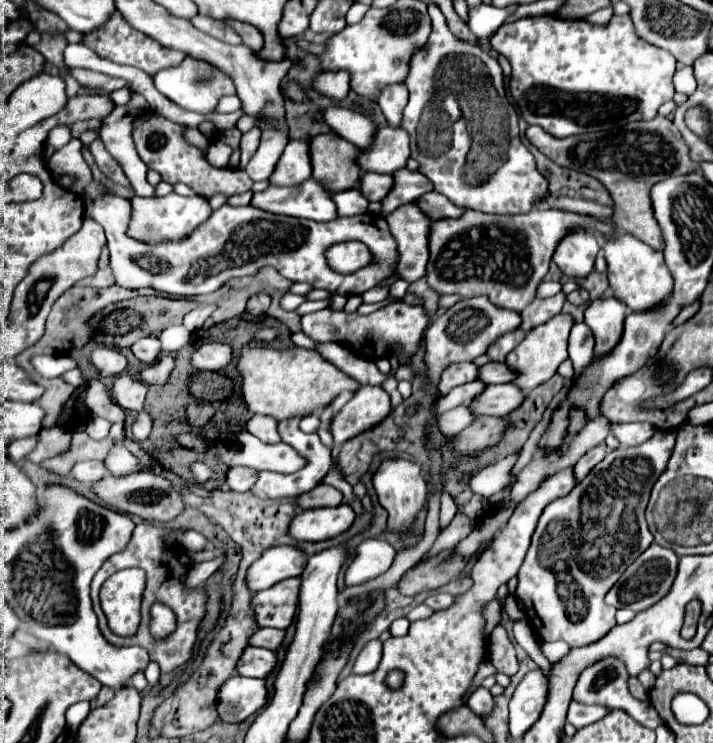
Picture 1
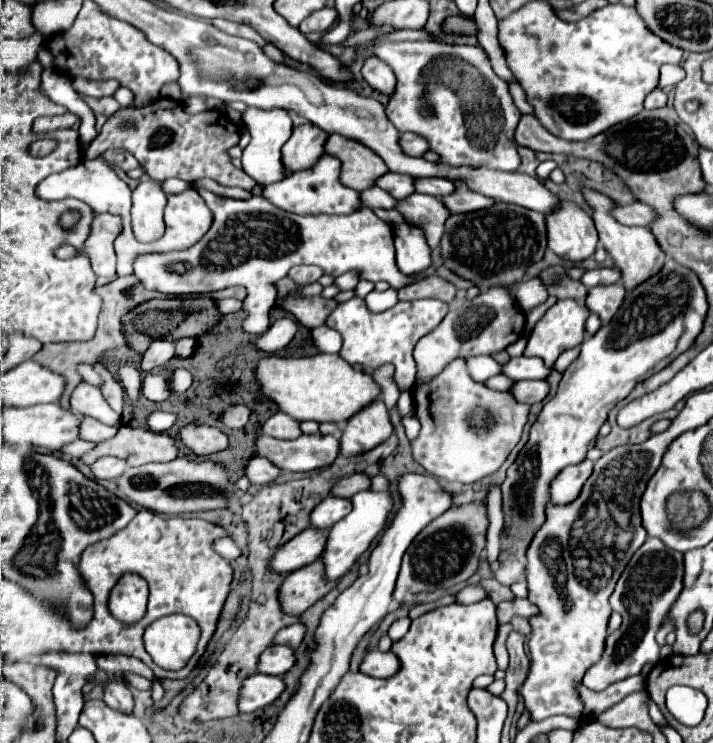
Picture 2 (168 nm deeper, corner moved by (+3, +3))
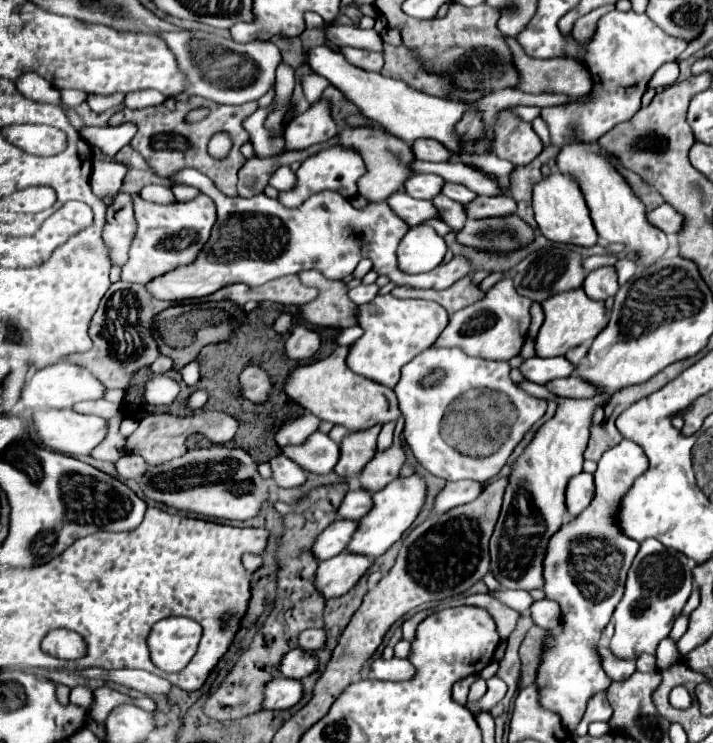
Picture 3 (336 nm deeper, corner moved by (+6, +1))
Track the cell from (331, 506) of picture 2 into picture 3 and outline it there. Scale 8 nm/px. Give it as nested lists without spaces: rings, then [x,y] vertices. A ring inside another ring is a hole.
[[[358,488],[354,492],[348,492],[342,506],[340,506],[340,518],[356,518],[360,520],[364,514],[368,514],[372,508],[372,492],[366,488]]]

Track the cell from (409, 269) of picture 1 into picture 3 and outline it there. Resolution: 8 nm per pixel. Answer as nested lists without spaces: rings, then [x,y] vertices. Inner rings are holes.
[[[440,194],[438,198],[434,198],[434,206],[438,206],[438,210],[442,210],[442,218],[448,226],[452,226],[456,232],[462,230],[466,218],[468,218],[466,210],[464,210],[464,204],[460,204],[456,200],[450,200],[444,194]]]

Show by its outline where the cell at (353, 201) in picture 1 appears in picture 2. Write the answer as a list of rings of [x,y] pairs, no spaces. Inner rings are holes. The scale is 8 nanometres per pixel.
[[[367,188],[361,194],[361,206],[363,208],[393,208],[397,204],[395,198],[391,198],[385,190],[381,188]]]

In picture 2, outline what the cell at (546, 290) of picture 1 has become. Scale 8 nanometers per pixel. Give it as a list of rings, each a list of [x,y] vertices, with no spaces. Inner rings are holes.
[[[533,278],[533,280],[527,280],[527,282],[521,282],[519,288],[517,288],[517,304],[523,308],[523,310],[529,310],[541,302],[547,300],[547,288],[543,284],[543,280],[539,278]]]

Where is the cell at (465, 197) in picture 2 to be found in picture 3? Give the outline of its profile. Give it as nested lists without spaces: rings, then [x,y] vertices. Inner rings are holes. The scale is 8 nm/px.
[[[510,194],[504,196],[478,196],[466,204],[468,218],[504,218],[516,214],[516,200]]]

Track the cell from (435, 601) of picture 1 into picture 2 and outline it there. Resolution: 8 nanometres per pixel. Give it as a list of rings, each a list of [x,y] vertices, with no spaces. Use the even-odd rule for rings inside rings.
[[[465,586],[461,592],[457,592],[455,600],[457,600],[459,604],[471,604],[471,602],[483,600],[485,596],[487,596],[487,594],[485,594],[483,588],[479,588],[479,586]]]

